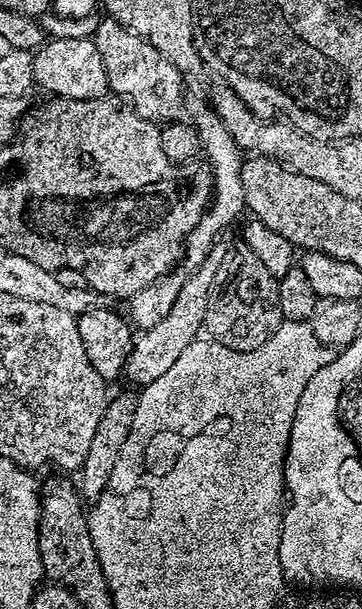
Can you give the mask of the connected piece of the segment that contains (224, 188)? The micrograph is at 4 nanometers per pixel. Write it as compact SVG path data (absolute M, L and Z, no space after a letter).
M191 86L188 95L186 103L189 107L190 121L196 126L200 136L200 148L203 156L206 158L207 164L212 167L212 201L208 204L208 209L202 215L202 219L198 219L194 231L190 231L188 241L184 245L183 260L189 261L189 266L195 267L202 264L212 246L221 240L220 233L226 232L231 227L236 216L242 211L245 212L246 206L242 187L244 161L240 144L236 142L234 135L230 135L230 131L226 129L226 123L212 108L209 98L205 96L206 93L203 93L198 87L192 88Z

